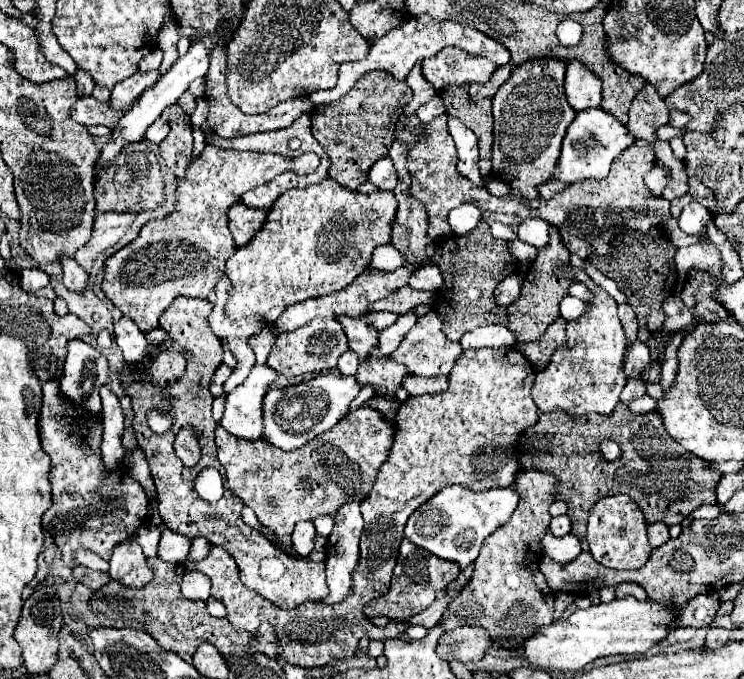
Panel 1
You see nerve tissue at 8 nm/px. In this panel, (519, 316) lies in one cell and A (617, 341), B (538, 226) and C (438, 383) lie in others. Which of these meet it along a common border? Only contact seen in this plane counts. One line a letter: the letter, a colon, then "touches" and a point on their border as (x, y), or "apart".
A: touches (563, 274)
B: touches (548, 239)
C: apart

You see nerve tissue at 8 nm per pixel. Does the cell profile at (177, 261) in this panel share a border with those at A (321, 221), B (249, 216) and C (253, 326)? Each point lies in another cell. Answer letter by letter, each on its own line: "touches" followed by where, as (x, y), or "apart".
A: touches (228, 259)
B: touches (228, 225)
C: touches (218, 281)

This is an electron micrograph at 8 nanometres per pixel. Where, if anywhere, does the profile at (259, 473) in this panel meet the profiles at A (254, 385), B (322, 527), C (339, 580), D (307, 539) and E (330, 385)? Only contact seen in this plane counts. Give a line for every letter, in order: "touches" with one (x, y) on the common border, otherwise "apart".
A: touches (236, 437)
B: touches (323, 515)
C: touches (344, 504)
D: touches (294, 527)
E: touches (309, 440)

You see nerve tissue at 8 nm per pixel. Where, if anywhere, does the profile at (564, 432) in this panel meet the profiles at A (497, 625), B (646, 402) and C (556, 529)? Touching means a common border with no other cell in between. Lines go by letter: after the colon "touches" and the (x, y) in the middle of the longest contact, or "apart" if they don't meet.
A: touches (546, 472)
B: touches (638, 413)
C: touches (570, 521)

